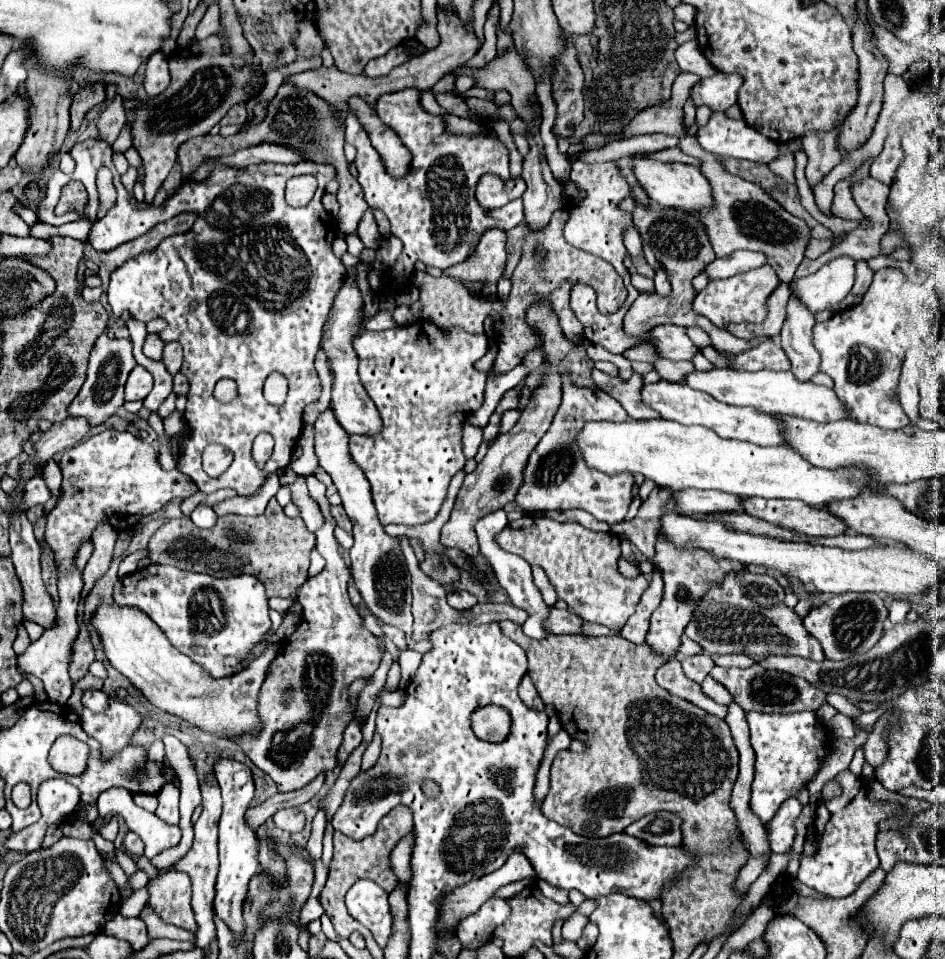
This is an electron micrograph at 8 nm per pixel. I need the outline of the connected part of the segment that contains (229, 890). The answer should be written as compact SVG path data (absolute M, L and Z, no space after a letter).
M218 758L214 762L214 772L218 778L218 784L222 788L222 816L218 824L218 856L220 856L220 870L216 880L216 898L214 898L214 910L216 916L226 920L232 930L242 932L242 902L248 892L250 878L258 872L258 834L248 826L246 812L250 808L250 802L254 798L254 780L252 772L246 764Z

